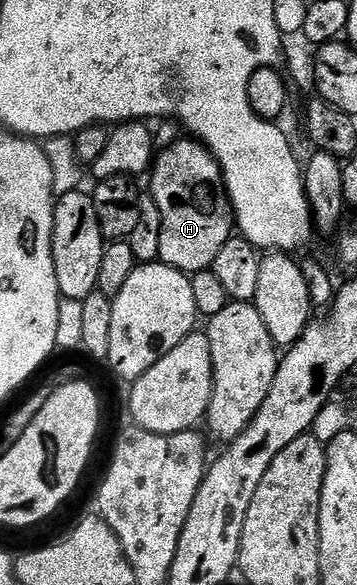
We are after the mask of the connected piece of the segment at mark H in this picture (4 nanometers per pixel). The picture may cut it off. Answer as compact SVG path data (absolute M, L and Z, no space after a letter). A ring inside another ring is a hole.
M181 138L174 145L157 153L149 173L149 191L156 206L160 206L162 229L160 230L160 254L158 260L179 272L193 274L207 271L213 265L216 254L224 250L224 242L228 242L235 231L234 210L226 197L226 184L222 180L222 167L210 151L193 138Z

